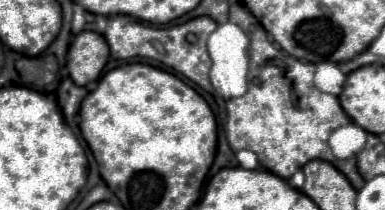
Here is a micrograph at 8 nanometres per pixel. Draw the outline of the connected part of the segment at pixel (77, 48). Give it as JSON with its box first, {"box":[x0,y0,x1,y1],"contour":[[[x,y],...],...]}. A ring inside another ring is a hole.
{"box":[66,30,108,86],"contour":[[[84,30],[70,44],[66,68],[74,84],[86,86],[88,82],[98,80],[102,68],[106,66],[106,60],[108,60],[108,44],[104,36],[92,30]]]}

